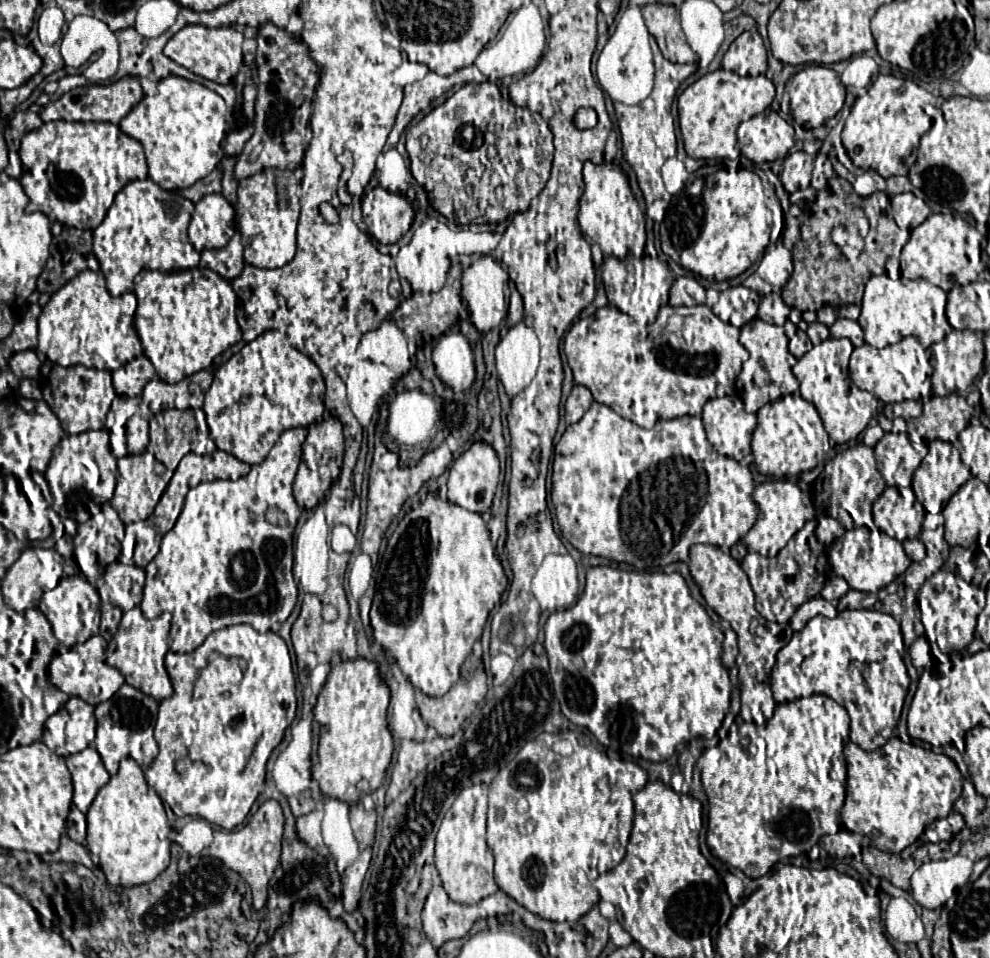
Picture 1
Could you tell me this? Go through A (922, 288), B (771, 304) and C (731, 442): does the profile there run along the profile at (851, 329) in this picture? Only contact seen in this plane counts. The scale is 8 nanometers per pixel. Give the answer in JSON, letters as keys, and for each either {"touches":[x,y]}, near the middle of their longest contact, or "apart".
{"A":{"touches":[862,330]},"B":"apart","C":"apart"}

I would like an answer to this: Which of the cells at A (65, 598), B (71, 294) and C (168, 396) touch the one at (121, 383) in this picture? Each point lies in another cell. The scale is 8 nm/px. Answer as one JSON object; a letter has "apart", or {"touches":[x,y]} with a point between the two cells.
{"A":"apart","B":{"touches":[127,362]},"C":{"touches":[147,383]}}

